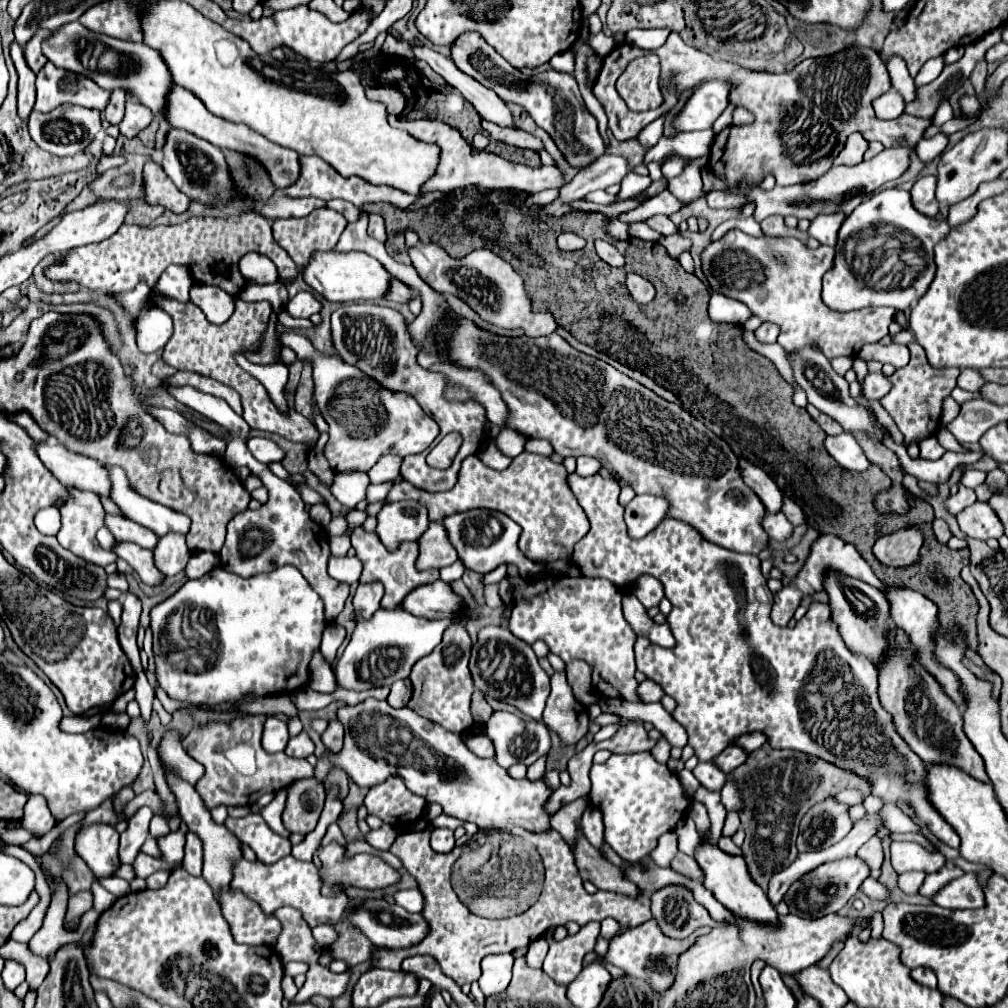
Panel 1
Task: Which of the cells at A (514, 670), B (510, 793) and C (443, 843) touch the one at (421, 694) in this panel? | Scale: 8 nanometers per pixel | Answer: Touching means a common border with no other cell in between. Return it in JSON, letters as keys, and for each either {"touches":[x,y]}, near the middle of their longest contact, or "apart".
{"A":{"touches":[469,669]},"B":{"touches":[432,720]},"C":"apart"}

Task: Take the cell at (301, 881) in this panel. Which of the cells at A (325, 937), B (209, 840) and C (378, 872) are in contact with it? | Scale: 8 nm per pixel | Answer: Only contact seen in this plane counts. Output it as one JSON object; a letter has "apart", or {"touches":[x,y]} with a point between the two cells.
{"A":{"touches":[324,923]},"B":{"touches":[234,870]},"C":{"touches":[320,887]}}

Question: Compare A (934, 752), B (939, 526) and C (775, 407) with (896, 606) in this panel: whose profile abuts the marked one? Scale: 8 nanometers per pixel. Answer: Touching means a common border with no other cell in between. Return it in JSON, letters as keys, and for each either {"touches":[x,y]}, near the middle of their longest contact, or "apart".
{"A":{"touches":[907,634]},"B":"apart","C":{"touches":[921,594]}}

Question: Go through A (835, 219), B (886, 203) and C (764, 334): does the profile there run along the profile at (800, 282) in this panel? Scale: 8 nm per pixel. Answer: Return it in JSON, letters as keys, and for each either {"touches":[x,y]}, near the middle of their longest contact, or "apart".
{"A":{"touches":[828,245]},"B":{"touches":[848,310]},"C":{"touches":[777,326]}}

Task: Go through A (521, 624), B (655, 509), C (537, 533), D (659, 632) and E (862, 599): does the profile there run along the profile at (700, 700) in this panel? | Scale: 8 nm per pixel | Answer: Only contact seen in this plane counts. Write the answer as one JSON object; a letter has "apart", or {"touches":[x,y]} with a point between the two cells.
{"A":{"touches":[607,580]},"B":{"touches":[631,535]},"C":{"touches":[585,514]},"D":{"touches":[662,646]},"E":{"touches":[844,640]}}

